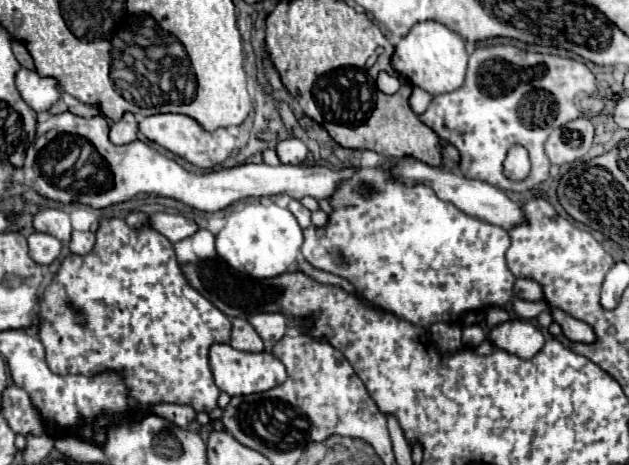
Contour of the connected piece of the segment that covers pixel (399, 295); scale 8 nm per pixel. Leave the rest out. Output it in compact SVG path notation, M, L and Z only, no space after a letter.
M362 167L356 177L340 187L330 203L334 207L330 225L308 227L304 231L302 255L316 269L348 279L356 291L376 307L428 329L438 321L450 323L460 311L504 307L512 299L516 277L506 265L506 251L510 245L508 233L498 225L468 217L452 203L438 199L432 189L424 185L406 187L392 181L386 169Z

